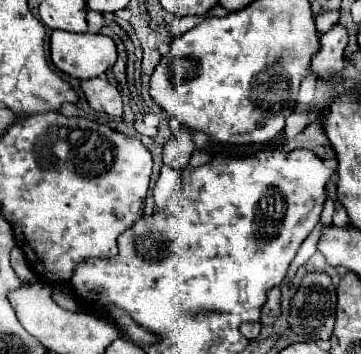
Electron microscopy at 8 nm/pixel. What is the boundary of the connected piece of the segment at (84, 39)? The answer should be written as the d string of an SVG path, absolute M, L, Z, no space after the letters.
M53 31L51 59L59 71L77 79L91 79L115 65L117 49L113 39L101 33Z

